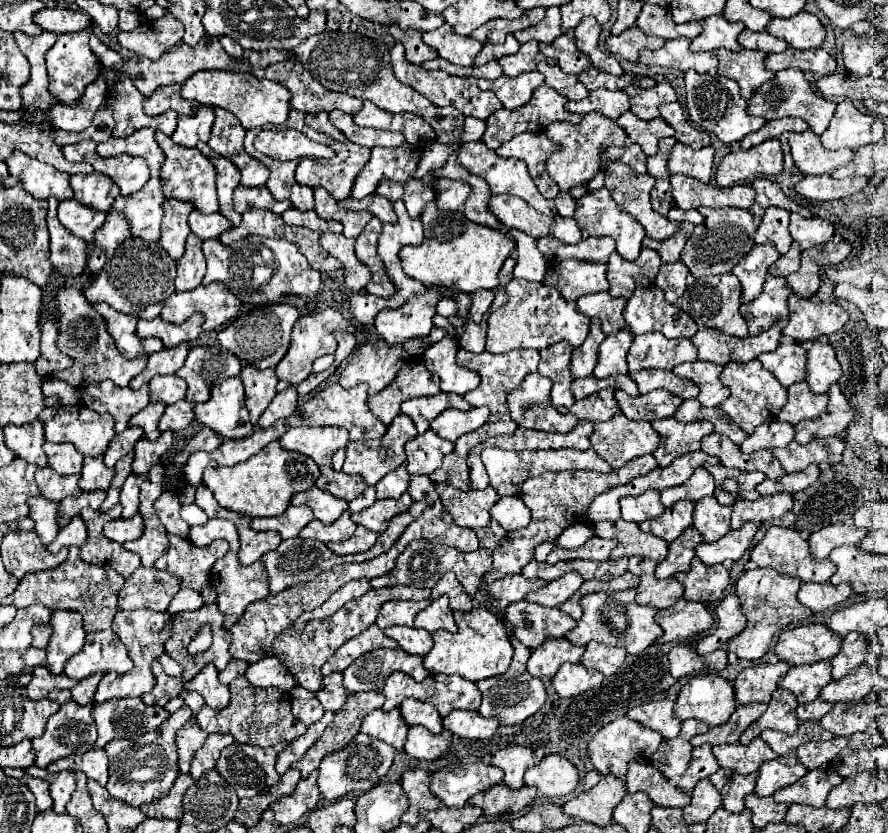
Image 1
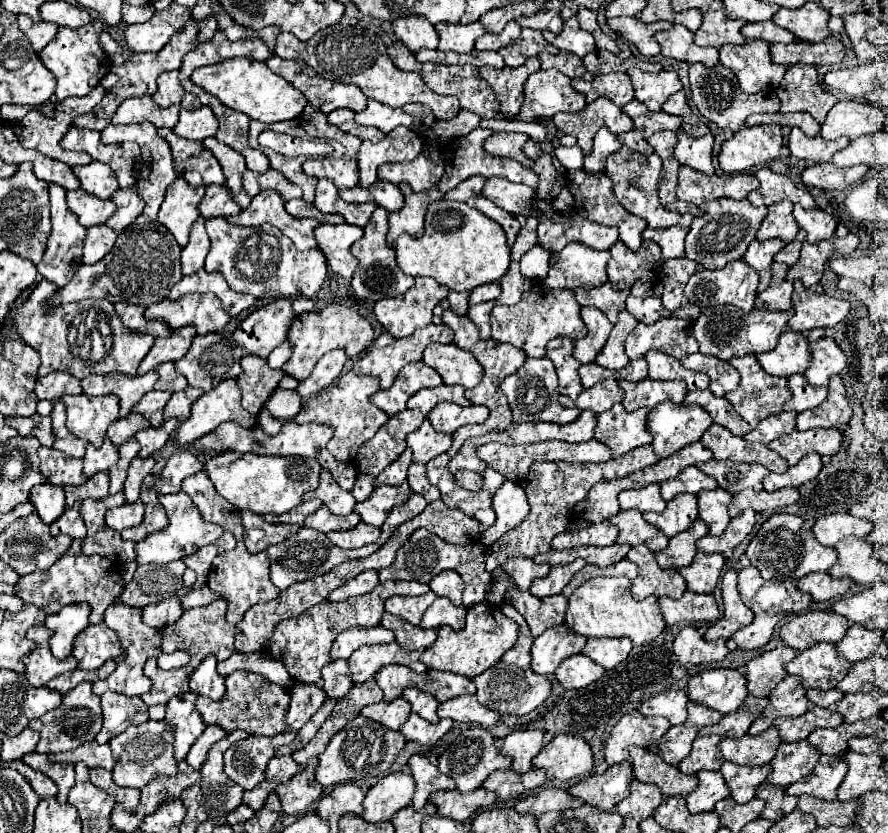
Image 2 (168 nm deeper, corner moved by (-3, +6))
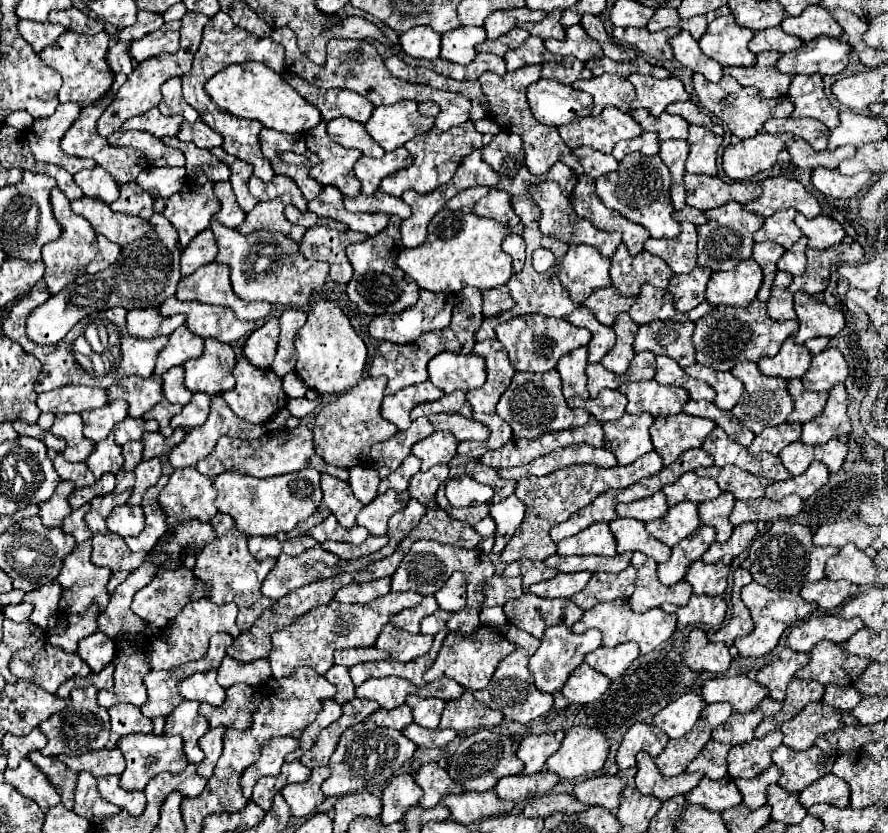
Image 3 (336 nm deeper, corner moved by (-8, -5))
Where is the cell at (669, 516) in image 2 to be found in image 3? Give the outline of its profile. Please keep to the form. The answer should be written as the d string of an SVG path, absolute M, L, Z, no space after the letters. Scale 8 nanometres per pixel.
M690 501L670 507L666 517L646 523L648 533L652 537L656 537L658 541L666 543L668 547L674 547L682 539L690 537L698 527L700 527L698 507L696 507L696 503L690 503Z

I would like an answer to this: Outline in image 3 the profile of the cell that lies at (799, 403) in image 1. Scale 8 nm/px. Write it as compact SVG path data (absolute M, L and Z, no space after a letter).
M790 379L788 381L788 393L794 399L794 411L788 415L788 421L792 421L792 423L812 421L826 407L828 393L812 393L812 391L806 391L800 379Z

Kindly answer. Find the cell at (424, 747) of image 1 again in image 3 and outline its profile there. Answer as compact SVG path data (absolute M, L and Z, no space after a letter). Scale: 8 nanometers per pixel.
M410 723L402 733L418 747L444 747L456 737L456 731L452 729L424 729L416 723Z

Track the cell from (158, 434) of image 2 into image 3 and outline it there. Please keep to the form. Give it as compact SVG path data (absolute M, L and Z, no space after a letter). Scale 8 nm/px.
M182 427L174 429L172 437L162 437L160 433L144 433L142 435L142 443L144 443L144 459L154 459L160 455L170 453L182 439L184 439L186 431Z

